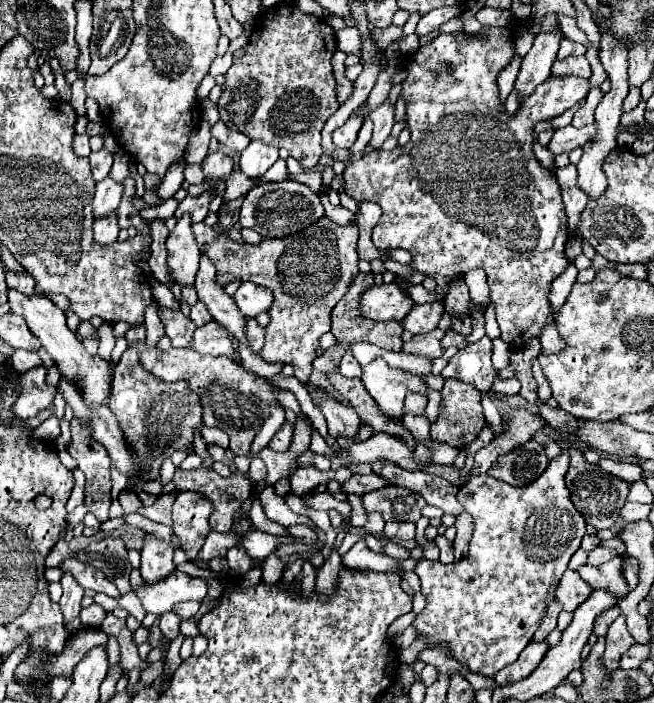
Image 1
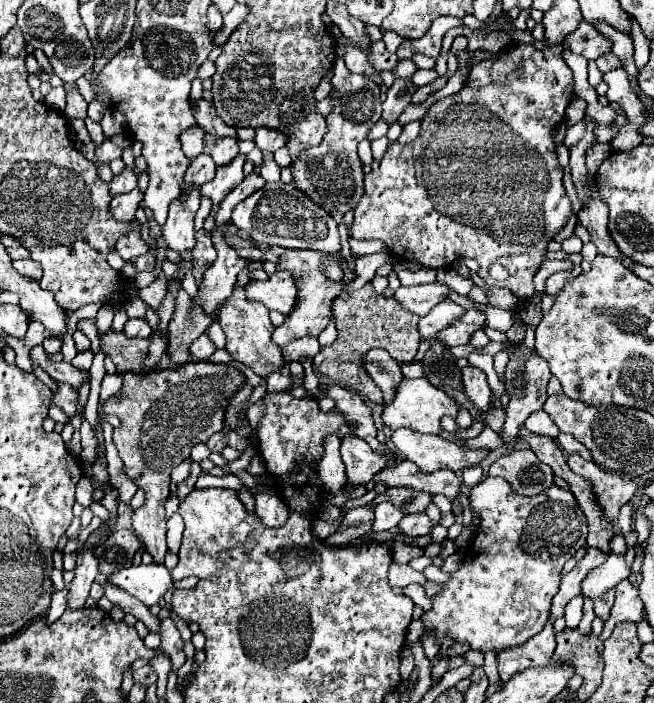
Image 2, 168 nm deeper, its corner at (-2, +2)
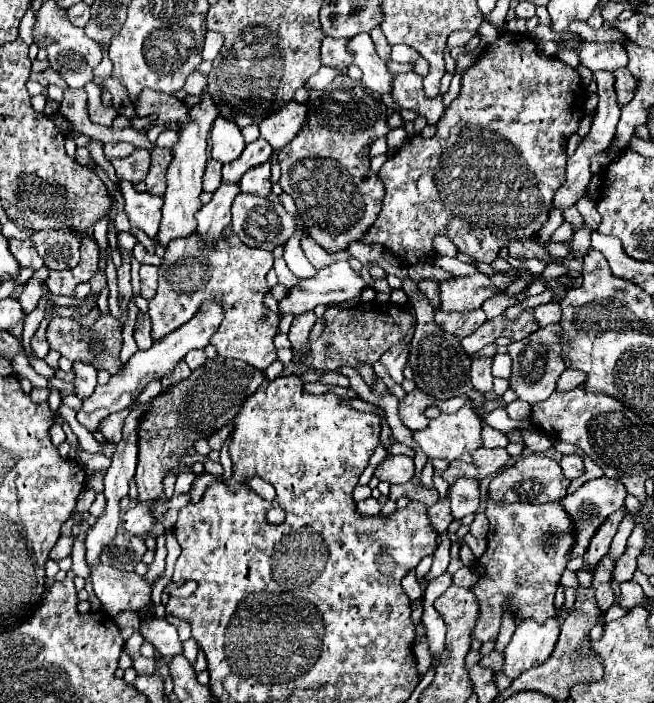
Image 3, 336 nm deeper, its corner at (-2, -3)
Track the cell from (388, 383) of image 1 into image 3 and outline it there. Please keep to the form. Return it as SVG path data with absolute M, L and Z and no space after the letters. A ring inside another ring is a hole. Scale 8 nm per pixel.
M462 407L454 413L444 413L440 411L438 417L430 419L426 429L420 431L412 431L414 441L418 443L418 447L428 455L428 457L438 457L438 459L446 459L446 461L470 461L470 451L480 447L480 431L482 431L482 421L480 417L474 413L472 407Z

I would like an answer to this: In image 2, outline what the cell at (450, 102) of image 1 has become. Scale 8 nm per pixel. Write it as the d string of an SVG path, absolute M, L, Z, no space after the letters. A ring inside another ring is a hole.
M512 44L506 50L502 50L500 54L496 54L494 58L474 64L474 68L472 68L472 72L470 72L470 76L468 76L468 80L466 80L466 84L460 92L434 102L428 108L428 112L422 120L422 130L420 130L418 138L410 144L394 142L386 150L386 154L380 162L380 168L366 174L366 178L364 178L364 196L358 202L356 210L354 210L354 224L352 224L350 236L354 232L356 240L376 240L378 238L388 246L388 250L395 257L403 258L403 254L405 256L410 255L416 258L422 266L428 266L428 268L446 268L446 266L454 264L458 258L474 258L480 264L478 274L488 286L508 286L516 294L516 298L520 302L524 302L526 298L530 298L534 294L532 278L534 278L536 268L544 262L548 242L568 222L568 216L572 214L570 200L568 200L566 190L562 186L564 170L562 170L562 166L558 164L558 158L556 158L556 146L558 144L554 142L554 130L562 124L566 108L572 100L574 100L572 70L566 66L566 62L562 58L562 46L560 44L558 46L548 46L544 52L540 52L540 50L536 50L534 46L528 46L528 44Z

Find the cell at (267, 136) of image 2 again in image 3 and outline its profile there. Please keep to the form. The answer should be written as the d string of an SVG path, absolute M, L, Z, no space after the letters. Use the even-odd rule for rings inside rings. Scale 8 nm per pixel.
M296 101L286 103L278 115L270 115L270 119L264 119L260 127L260 135L274 147L282 149L286 143L290 143L302 129L302 121L308 115L308 107Z

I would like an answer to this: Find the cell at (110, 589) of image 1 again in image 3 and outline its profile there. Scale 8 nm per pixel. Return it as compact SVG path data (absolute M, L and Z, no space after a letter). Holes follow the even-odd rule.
M140 615L140 633L146 641L156 645L156 649L166 657L182 653L182 641L178 639L176 627L162 617Z

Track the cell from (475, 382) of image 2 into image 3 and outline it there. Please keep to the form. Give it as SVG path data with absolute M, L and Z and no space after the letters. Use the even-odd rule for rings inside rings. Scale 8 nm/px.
M486 357L486 359L482 359L482 361L472 363L472 371L470 371L474 389L480 391L480 393L484 393L484 395L486 395L488 391L492 391L492 379L494 379L494 377L492 377L490 367L492 367L492 359Z

